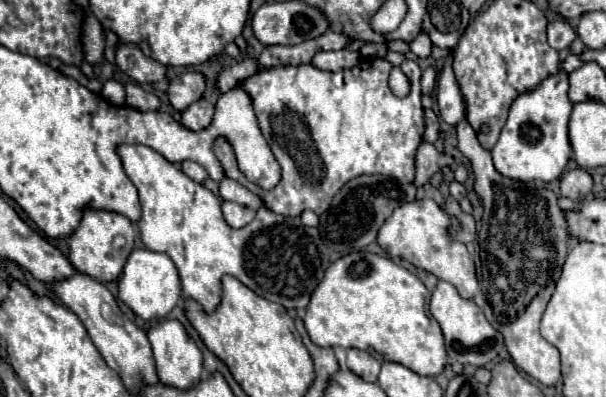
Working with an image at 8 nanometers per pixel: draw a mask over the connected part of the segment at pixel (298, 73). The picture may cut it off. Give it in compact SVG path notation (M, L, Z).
M375 59L369 63L361 63L361 67L345 69L341 73L331 73L331 71L321 71L313 65L299 65L299 67L273 67L269 71L259 71L253 77L245 79L241 87L249 93L253 99L255 115L261 125L261 133L267 139L275 159L281 165L281 181L277 187L263 191L257 185L245 181L243 173L237 169L237 161L233 155L231 145L227 143L225 137L217 137L213 151L217 159L221 161L225 175L239 181L243 187L259 195L265 203L267 209L279 215L287 217L299 217L301 211L311 209L317 215L321 215L329 205L335 193L351 179L359 175L387 175L395 177L403 183L413 183L415 177L415 153L417 147L423 141L425 133L425 113L421 105L421 69L415 61L405 59L401 63L401 71L407 75L411 83L411 93L407 97L397 97L387 85L389 73L391 73L391 63L387 59Z

